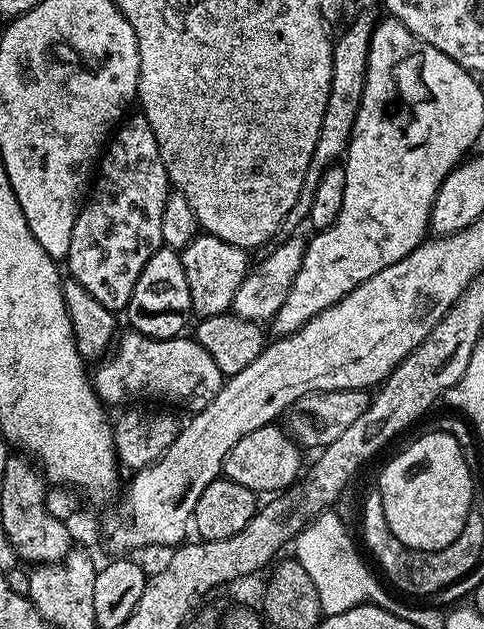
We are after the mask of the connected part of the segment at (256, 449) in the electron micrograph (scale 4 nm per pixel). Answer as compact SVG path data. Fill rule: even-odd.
M280 424L264 425L259 427L259 431L251 431L251 435L243 435L243 439L239 439L235 447L231 447L225 460L223 475L229 481L243 483L243 487L247 487L252 493L265 492L269 493L265 495L273 495L278 491L288 490L298 480L302 472L300 452L302 450L297 442Z

